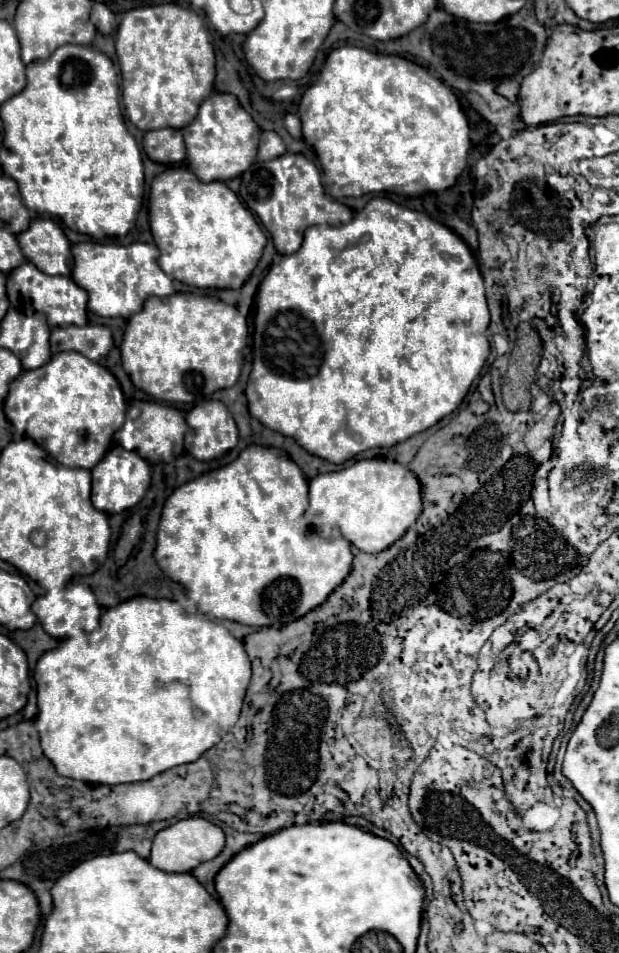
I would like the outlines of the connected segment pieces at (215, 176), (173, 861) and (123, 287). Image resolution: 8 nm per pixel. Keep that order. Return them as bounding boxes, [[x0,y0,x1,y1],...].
[[182,92,260,182],[148,816,224,872],[72,242,174,318]]

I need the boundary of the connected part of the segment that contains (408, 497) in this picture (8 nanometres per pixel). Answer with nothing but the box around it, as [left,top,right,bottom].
[306,458,422,552]

